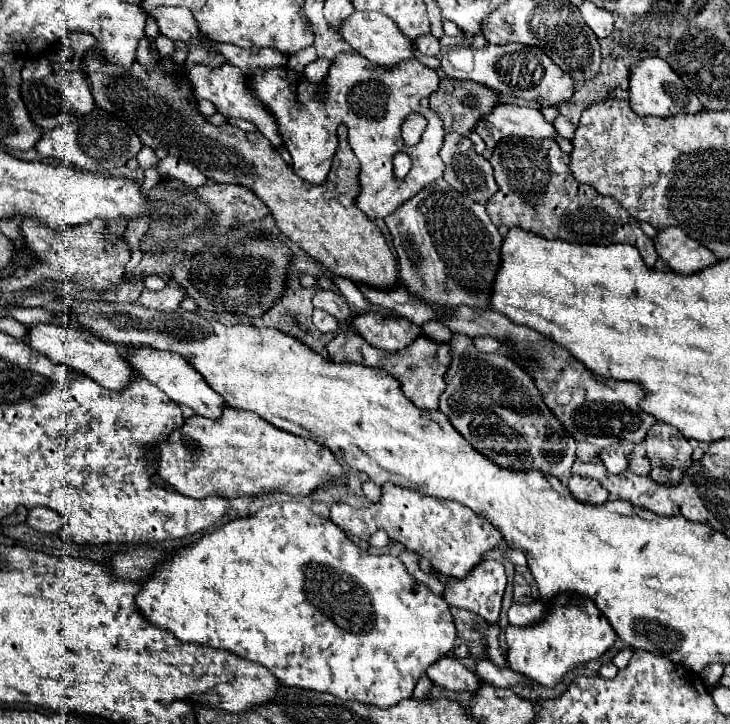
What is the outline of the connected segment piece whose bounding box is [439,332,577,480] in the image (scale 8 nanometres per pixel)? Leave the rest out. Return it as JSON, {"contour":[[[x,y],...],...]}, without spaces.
{"contour":[[[453,332],[449,348],[453,358],[445,372],[447,388],[441,394],[439,410],[457,432],[501,468],[517,472],[539,470],[559,480],[569,474],[575,462],[577,442],[543,404],[531,376],[501,352],[479,352],[473,340],[459,332]]]}

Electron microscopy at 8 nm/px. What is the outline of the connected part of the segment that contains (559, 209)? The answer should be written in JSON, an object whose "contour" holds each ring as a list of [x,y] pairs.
{"contour":[[[507,138],[501,140],[499,146],[493,150],[491,156],[491,166],[495,170],[495,180],[499,184],[499,192],[493,196],[493,200],[487,204],[487,214],[491,216],[493,224],[501,226],[505,224],[507,228],[523,228],[529,230],[537,236],[543,236],[547,240],[567,240],[575,244],[617,244],[625,242],[631,244],[639,250],[641,258],[649,268],[655,266],[657,262],[657,250],[651,238],[647,238],[639,226],[637,220],[633,220],[627,210],[617,204],[611,198],[601,196],[595,192],[595,188],[579,184],[569,170],[569,156],[559,148],[555,140],[535,140],[535,138]]]}

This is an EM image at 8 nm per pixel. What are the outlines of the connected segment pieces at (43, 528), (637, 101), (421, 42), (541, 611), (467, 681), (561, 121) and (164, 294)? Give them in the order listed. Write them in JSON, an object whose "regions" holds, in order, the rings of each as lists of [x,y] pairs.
{"regions":[[[[33,508],[29,510],[27,524],[39,532],[61,532],[63,530],[63,516],[51,508]]],[[[645,58],[631,68],[629,76],[629,102],[635,114],[639,116],[659,116],[669,118],[675,114],[697,114],[703,112],[703,104],[699,102],[697,94],[691,92],[677,72],[661,58]]],[[[431,34],[419,36],[419,38],[415,40],[415,46],[417,46],[419,52],[425,54],[425,56],[437,56],[437,54],[439,54],[439,40],[437,40],[435,36],[431,36]]],[[[543,602],[513,604],[507,616],[509,616],[509,624],[513,626],[529,626],[529,624],[539,622],[545,616],[545,604]]],[[[443,656],[433,666],[429,666],[427,676],[431,678],[433,684],[455,692],[461,690],[475,692],[479,688],[479,678],[475,676],[475,672],[465,668],[457,658],[449,658],[449,656]]],[[[559,115],[553,122],[557,132],[564,138],[572,140],[577,126],[563,115]]],[[[165,286],[163,290],[141,290],[139,294],[139,304],[147,306],[147,308],[155,308],[155,310],[175,310],[179,308],[181,300],[183,300],[183,290],[179,286]]]]}

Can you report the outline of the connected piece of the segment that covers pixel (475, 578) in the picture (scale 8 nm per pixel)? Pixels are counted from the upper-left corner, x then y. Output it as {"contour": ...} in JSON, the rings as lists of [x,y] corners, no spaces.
{"contour":[[[485,560],[465,580],[449,578],[445,582],[443,598],[451,608],[471,610],[485,618],[487,624],[495,624],[499,620],[505,586],[507,578],[503,564]]]}

